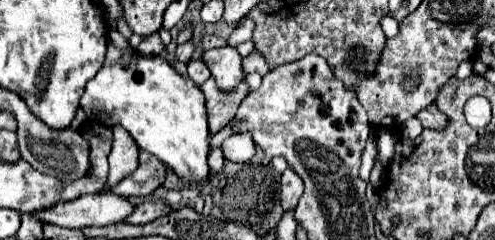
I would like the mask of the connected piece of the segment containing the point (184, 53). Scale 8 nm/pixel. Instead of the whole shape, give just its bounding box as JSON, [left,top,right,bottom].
[177,40,195,64]

